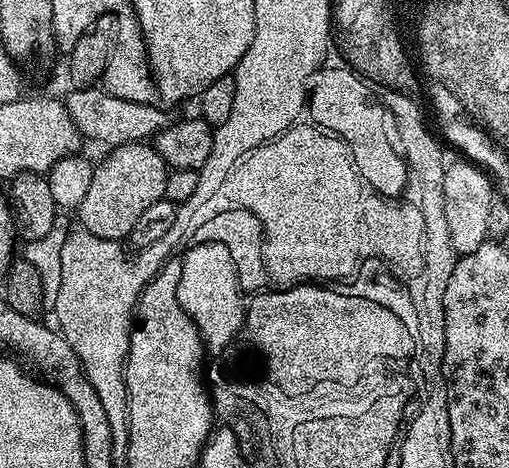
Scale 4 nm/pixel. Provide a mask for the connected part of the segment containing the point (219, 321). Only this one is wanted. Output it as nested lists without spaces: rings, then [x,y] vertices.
[[[193,242],[192,248],[178,264],[178,305],[194,321],[205,348],[219,353],[233,346],[237,333],[244,324],[246,295],[240,290],[240,274],[236,272],[230,249],[221,243]]]

